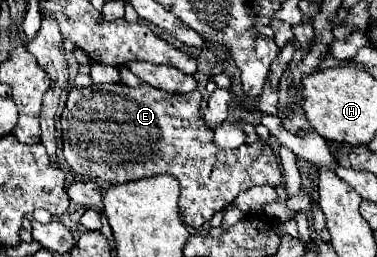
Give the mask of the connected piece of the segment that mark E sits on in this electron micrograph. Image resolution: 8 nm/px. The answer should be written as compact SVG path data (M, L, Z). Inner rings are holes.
M103 83L85 89L75 87L71 89L67 105L61 113L65 161L75 169L75 173L99 177L113 185L155 177L163 173L173 175L181 185L179 211L183 215L183 221L195 229L209 221L213 213L231 207L241 191L247 191L255 185L279 187L283 181L283 171L279 167L273 147L263 139L257 139L251 145L241 145L237 147L237 151L223 151L215 147L213 129L207 127L207 123L203 121L199 113L199 103L199 91L187 95L169 95L145 83L141 83L139 87L129 87L123 83Z

